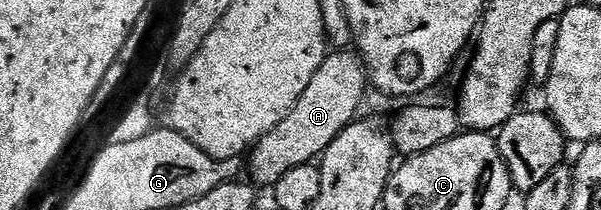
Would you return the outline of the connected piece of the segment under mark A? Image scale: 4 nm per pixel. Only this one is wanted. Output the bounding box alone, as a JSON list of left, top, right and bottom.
[248,50,368,188]

